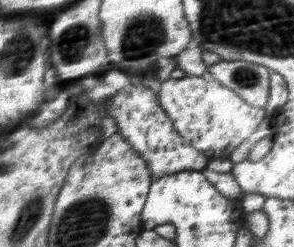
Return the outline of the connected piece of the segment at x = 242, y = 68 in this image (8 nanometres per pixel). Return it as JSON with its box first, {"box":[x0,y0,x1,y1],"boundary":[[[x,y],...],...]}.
{"box":[208,58,272,107],"boundary":[[[222,58],[220,62],[208,67],[208,74],[214,77],[216,82],[231,88],[232,91],[243,98],[247,104],[256,107],[266,107],[270,96],[270,74],[272,70],[259,64],[245,60],[227,61]]]}

